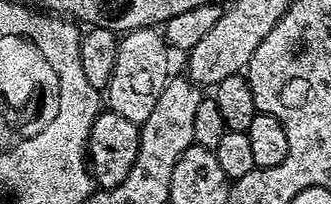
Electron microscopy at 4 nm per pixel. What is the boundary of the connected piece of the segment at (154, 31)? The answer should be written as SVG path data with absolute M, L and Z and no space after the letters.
M148 27L124 32L117 45L115 73L107 88L108 110L119 113L119 117L127 117L127 121L132 123L145 123L159 102L159 93L163 93L163 89L169 84L169 55L171 56L170 48L158 28Z

